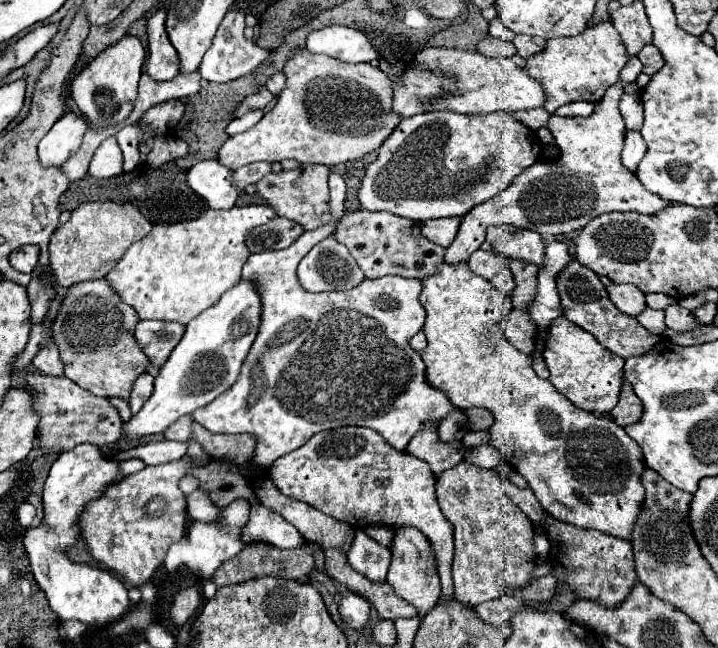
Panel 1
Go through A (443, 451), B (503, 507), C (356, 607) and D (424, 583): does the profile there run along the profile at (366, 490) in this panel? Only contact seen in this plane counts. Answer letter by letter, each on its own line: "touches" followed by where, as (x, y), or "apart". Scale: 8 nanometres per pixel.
A: touches (421, 459)
B: touches (453, 535)
C: apart
D: touches (432, 549)

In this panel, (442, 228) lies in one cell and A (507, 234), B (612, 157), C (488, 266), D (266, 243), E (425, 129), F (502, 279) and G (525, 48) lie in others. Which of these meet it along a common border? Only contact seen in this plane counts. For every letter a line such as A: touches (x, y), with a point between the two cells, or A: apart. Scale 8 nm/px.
A: apart
B: touches (455, 235)
C: apart
D: apart
E: touches (440, 218)
F: apart
G: apart

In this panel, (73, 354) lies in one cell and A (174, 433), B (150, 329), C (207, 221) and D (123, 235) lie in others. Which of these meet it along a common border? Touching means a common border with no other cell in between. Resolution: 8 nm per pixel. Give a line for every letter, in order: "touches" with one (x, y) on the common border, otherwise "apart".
A: apart
B: touches (140, 346)
C: touches (122, 299)
D: touches (83, 281)

